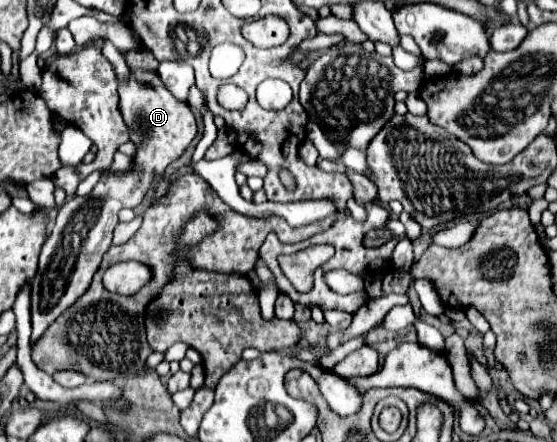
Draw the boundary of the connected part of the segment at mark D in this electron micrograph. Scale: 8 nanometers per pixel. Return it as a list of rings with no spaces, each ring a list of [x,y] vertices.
[[[131,69],[129,81],[119,83],[119,97],[119,111],[129,125],[131,141],[139,147],[135,155],[135,167],[131,173],[125,175],[101,175],[99,183],[87,197],[75,197],[59,209],[55,227],[39,255],[37,275],[33,277],[31,345],[65,309],[69,309],[89,289],[103,253],[111,247],[119,209],[137,207],[151,187],[155,175],[163,175],[167,165],[173,163],[189,147],[197,133],[193,113],[187,109],[185,103],[177,101],[161,85],[161,79],[155,71]]]

